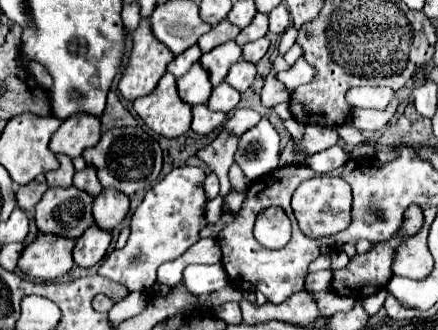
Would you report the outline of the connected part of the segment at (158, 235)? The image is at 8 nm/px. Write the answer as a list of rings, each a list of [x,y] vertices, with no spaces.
[[[183,165],[151,187],[131,217],[131,235],[127,245],[123,249],[115,249],[103,259],[99,275],[125,285],[129,291],[147,291],[153,287],[159,265],[183,255],[199,239],[197,235],[205,227],[203,181],[205,171],[201,167]]]

